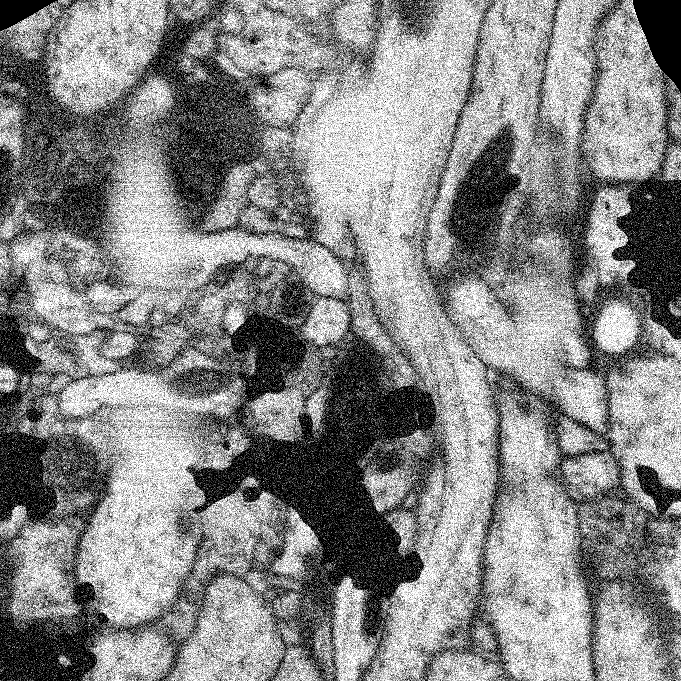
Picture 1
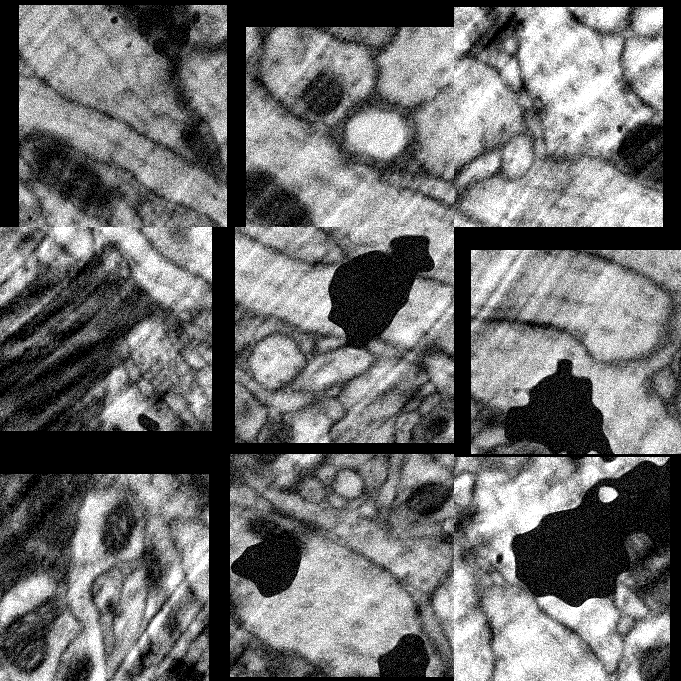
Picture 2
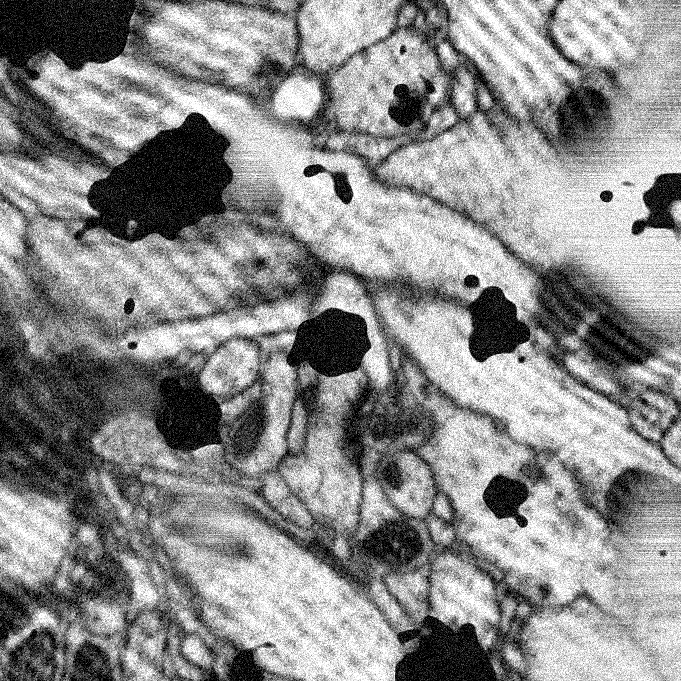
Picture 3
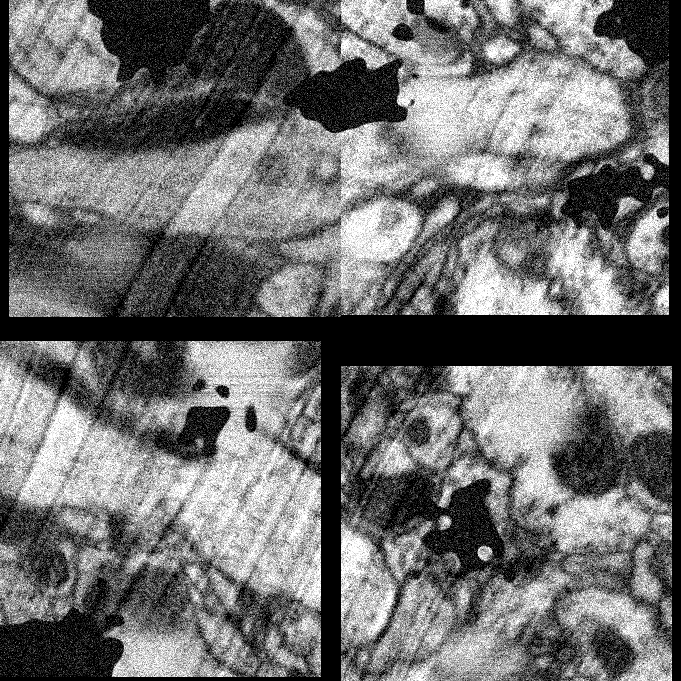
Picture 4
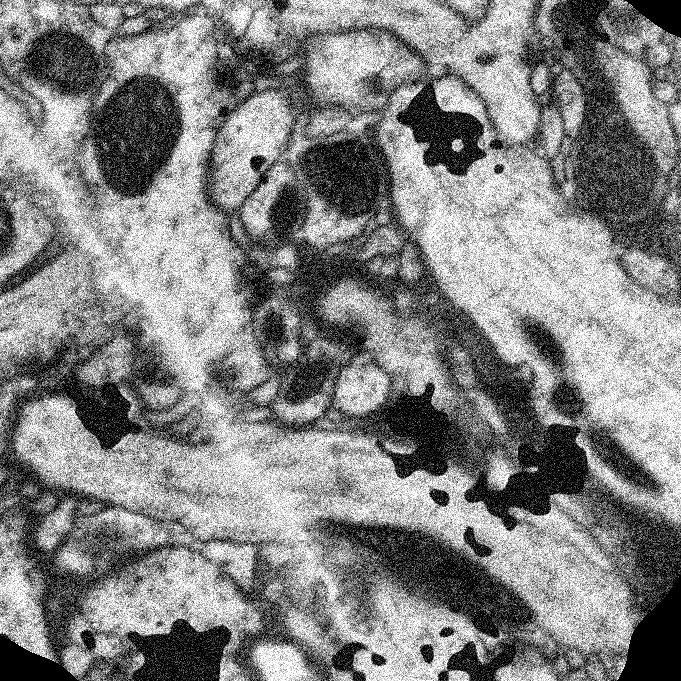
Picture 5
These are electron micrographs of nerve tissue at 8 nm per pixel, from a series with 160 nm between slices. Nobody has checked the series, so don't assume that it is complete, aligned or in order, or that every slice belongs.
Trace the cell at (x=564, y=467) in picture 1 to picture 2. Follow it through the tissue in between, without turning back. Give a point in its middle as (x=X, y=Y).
(x=518, y=154)

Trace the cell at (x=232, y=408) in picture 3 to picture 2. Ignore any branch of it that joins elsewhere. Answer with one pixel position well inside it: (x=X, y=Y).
(x=339, y=367)

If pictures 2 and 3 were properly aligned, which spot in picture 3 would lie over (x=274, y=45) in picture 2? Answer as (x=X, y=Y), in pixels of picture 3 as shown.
(x=210, y=26)

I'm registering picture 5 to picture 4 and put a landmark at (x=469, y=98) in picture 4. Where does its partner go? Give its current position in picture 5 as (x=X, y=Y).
(x=125, y=492)

